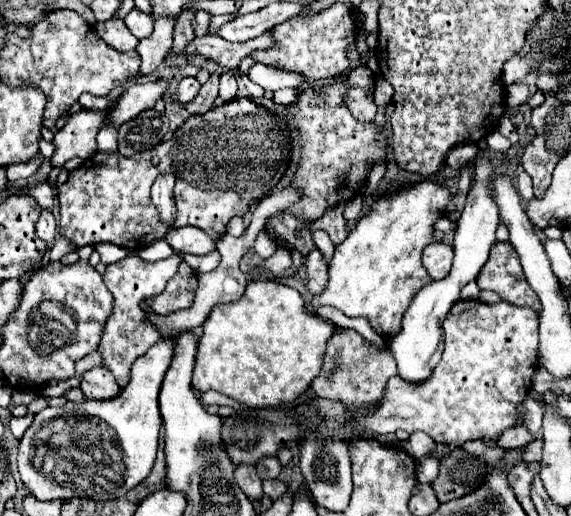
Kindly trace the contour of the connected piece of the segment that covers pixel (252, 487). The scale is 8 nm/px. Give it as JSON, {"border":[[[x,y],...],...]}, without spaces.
{"border":[[[245,464],[241,468],[235,468],[235,480],[239,488],[251,498],[251,500],[261,500],[263,490],[261,490],[261,478],[255,472],[255,466]]]}

